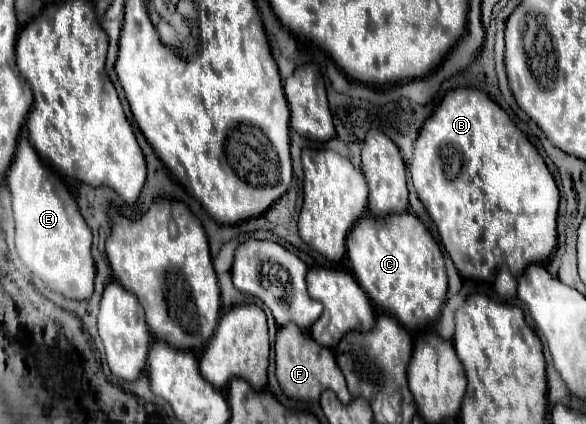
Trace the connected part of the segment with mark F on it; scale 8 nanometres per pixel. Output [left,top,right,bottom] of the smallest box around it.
[275,324,325,400]

